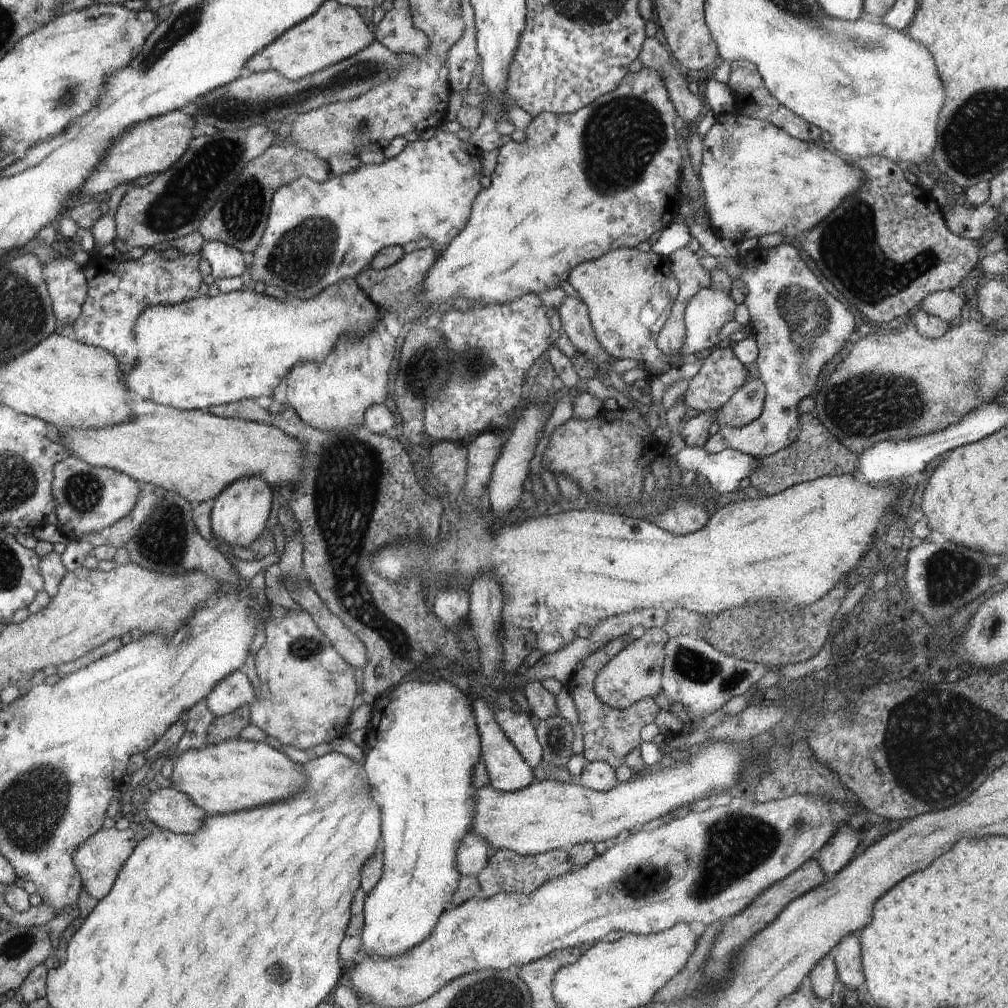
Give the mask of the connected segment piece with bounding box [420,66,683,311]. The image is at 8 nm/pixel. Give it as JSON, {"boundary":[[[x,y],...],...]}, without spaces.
{"boundary":[[[642,67],[638,72],[628,73],[622,79],[621,85],[616,90],[600,96],[589,104],[570,114],[542,113],[533,116],[533,121],[526,126],[526,138],[522,142],[510,141],[500,147],[496,169],[491,175],[491,184],[482,189],[474,199],[472,212],[467,221],[466,228],[443,247],[436,258],[434,266],[428,270],[424,282],[422,282],[422,294],[420,300],[426,300],[430,306],[428,310],[444,310],[450,307],[454,298],[463,297],[472,302],[484,302],[484,304],[506,304],[522,298],[524,294],[537,294],[558,288],[560,283],[569,277],[570,272],[580,266],[582,262],[596,260],[612,250],[618,248],[636,248],[640,242],[649,240],[650,236],[658,230],[663,231],[673,223],[679,214],[680,182],[682,153],[676,142],[680,135],[674,127],[674,121],[678,120],[678,113],[664,86],[662,76],[652,68]]]}

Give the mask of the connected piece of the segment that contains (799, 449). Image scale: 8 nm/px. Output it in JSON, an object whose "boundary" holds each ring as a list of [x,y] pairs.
{"boundary":[[[803,413],[799,416],[800,432],[798,440],[790,444],[788,448],[757,460],[756,468],[752,470],[749,478],[751,486],[754,486],[760,494],[772,496],[784,492],[787,488],[806,481],[816,480],[820,477],[834,475],[848,475],[862,478],[862,474],[856,470],[858,455],[852,454],[844,448],[837,438],[834,438],[818,420],[814,413]]]}

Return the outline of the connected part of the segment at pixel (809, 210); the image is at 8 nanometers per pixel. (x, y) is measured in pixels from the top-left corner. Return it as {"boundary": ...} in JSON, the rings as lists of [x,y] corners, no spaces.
{"boundary":[[[739,111],[716,116],[714,125],[703,138],[702,164],[698,168],[709,225],[715,228],[716,236],[739,245],[752,237],[773,233],[782,234],[786,241],[799,242],[805,232],[822,222],[844,198],[858,192],[862,186],[862,172],[852,168],[843,157],[826,147],[796,139],[762,119],[744,116]]]}

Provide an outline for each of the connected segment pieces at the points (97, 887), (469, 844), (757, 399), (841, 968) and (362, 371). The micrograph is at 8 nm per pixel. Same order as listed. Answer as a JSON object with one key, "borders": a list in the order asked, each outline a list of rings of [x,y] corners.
{"borders":[[[[116,827],[102,828],[93,833],[72,853],[72,860],[80,874],[84,890],[96,900],[102,900],[112,890],[122,865],[126,864],[126,859],[130,858],[130,854],[134,852],[134,847],[137,845],[136,832],[135,827],[124,830],[118,830]]],[[[468,833],[456,848],[456,868],[460,876],[475,876],[488,864],[490,844],[478,836]]],[[[756,378],[742,388],[718,413],[718,421],[726,426],[740,427],[748,424],[762,414],[765,401],[765,386],[760,378]]],[[[846,934],[834,949],[838,981],[848,990],[864,989],[865,980],[861,962],[861,944],[856,934]]],[[[376,320],[376,326],[372,326],[362,338],[338,338],[338,342],[336,342],[336,346],[332,348],[330,354],[328,354],[328,358],[322,362],[322,364],[314,364],[314,362],[299,362],[288,372],[288,376],[286,376],[286,398],[287,404],[290,405],[290,408],[294,408],[294,412],[298,414],[298,418],[304,422],[304,424],[308,424],[310,428],[315,428],[316,430],[354,430],[358,424],[364,425],[364,414],[366,414],[366,410],[370,408],[370,406],[376,406],[376,404],[386,404],[386,399],[390,394],[388,394],[388,372],[390,372],[390,364],[392,364],[392,354],[394,354],[394,342],[396,342],[396,338],[388,332],[388,328],[386,326],[382,326],[382,320]]]]}

